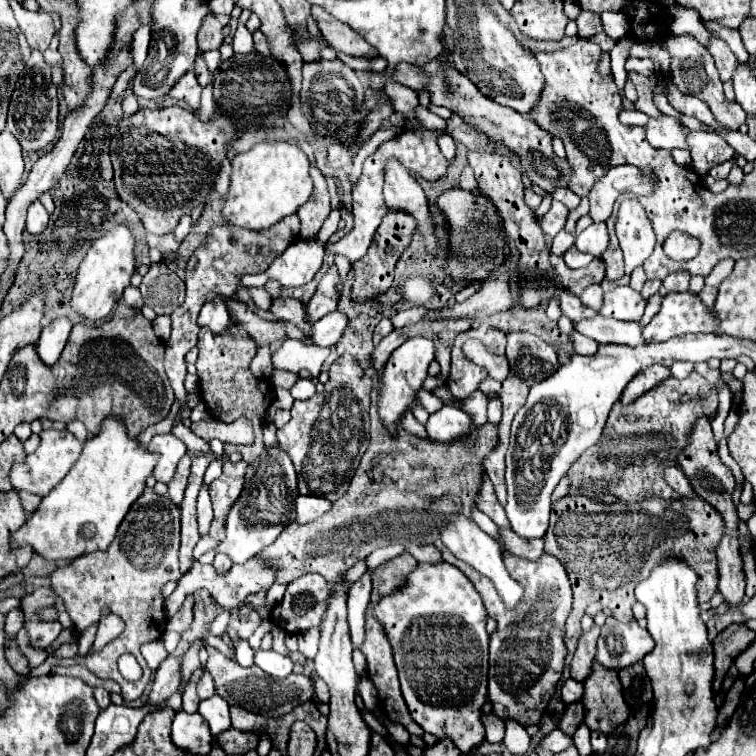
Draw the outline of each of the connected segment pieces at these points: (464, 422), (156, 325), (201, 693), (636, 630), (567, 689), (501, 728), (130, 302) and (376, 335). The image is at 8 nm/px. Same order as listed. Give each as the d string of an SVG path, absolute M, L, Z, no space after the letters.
M443 406L439 412L429 416L425 428L433 440L451 440L469 432L473 428L473 422L463 410L455 406Z
M157 316L157 320L153 320L153 330L165 342L169 338L169 334L171 334L171 320L169 320L169 316Z
M205 672L205 674L203 674L203 678L201 678L201 682L197 684L197 696L199 696L201 700L205 700L205 698L211 698L213 694L215 694L213 678L211 678L211 674L209 674L209 672Z
M609 616L601 628L595 660L607 670L621 670L641 662L653 646L651 634L647 628L641 628L637 620L623 624Z
M573 678L565 680L565 684L561 686L561 700L565 704L571 704L571 702L579 702L581 696L583 696L583 684Z
M483 716L483 724L487 728L487 742L501 742L505 734L505 720L487 720Z
M129 286L127 290L125 290L125 294L123 294L123 300L125 300L125 304L127 306L133 306L133 308L143 308L143 298L141 298L141 292L139 292L139 288L133 288L133 286Z
M383 318L383 320L375 326L375 332L373 332L373 342L381 342L381 338L385 338L391 330L393 330L391 320L389 320L389 318Z

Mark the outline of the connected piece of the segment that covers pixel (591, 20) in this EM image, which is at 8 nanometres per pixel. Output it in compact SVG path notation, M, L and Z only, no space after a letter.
M581 12L581 16L577 18L577 24L579 24L579 36L581 38L593 38L595 34L603 32L603 22L601 22L601 16L595 14L595 12Z

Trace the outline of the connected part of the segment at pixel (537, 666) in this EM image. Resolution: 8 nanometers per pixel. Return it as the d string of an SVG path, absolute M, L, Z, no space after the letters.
M447 548L441 550L443 560L457 566L469 580L475 584L477 592L483 598L483 604L491 618L497 620L497 630L491 634L489 644L489 692L487 698L493 704L493 714L505 720L515 720L521 726L537 724L549 704L549 700L555 694L557 682L561 680L563 668L565 668L565 620L571 612L573 592L569 584L569 576L563 568L563 564L549 554L543 554L541 560L525 560L519 556L503 552L503 562L523 588L525 596L521 598L521 604L517 608L505 608L503 600L497 596L497 590L493 588L493 582L485 576L481 576L475 568L469 564L457 560Z

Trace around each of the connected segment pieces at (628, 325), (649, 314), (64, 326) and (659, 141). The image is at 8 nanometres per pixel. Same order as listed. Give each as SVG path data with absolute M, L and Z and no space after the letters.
M595 314L589 320L581 320L573 324L573 328L579 334L597 340L599 344L627 344L627 346L645 344L641 336L643 328L637 322L621 322L621 320L605 318L601 314Z
M656 293L648 299L645 312L640 320L642 327L645 327L647 324L649 324L652 318L658 313L661 306L661 300L662 296L660 293Z
M57 318L57 320L43 326L35 348L37 348L39 358L47 366L53 366L59 360L71 328L73 328L73 324L71 324L69 318Z
M661 116L661 118L651 118L649 124L645 126L647 132L647 142L653 148L663 148L663 150L673 150L673 148L689 148L685 146L685 130L675 118Z

